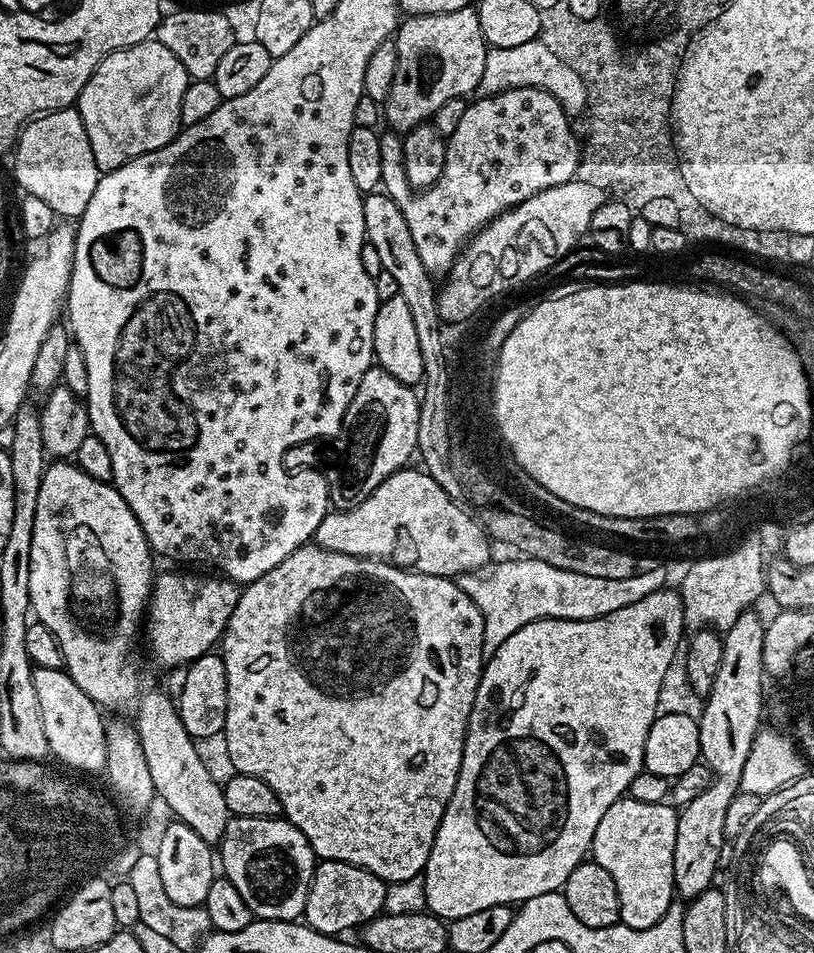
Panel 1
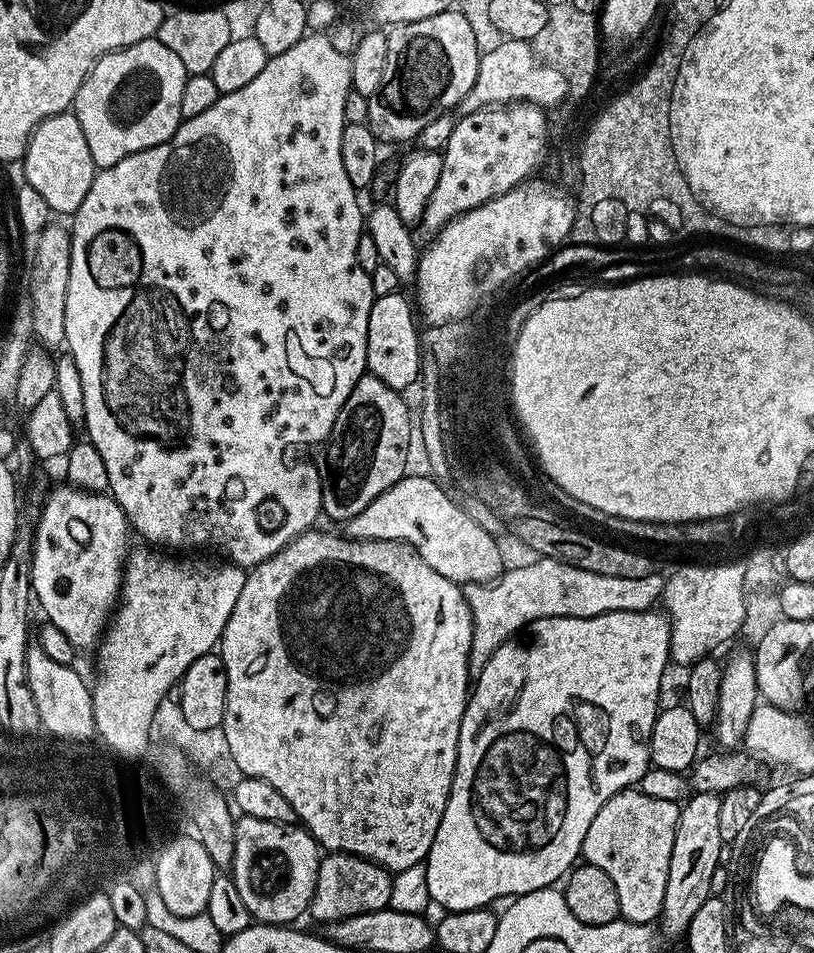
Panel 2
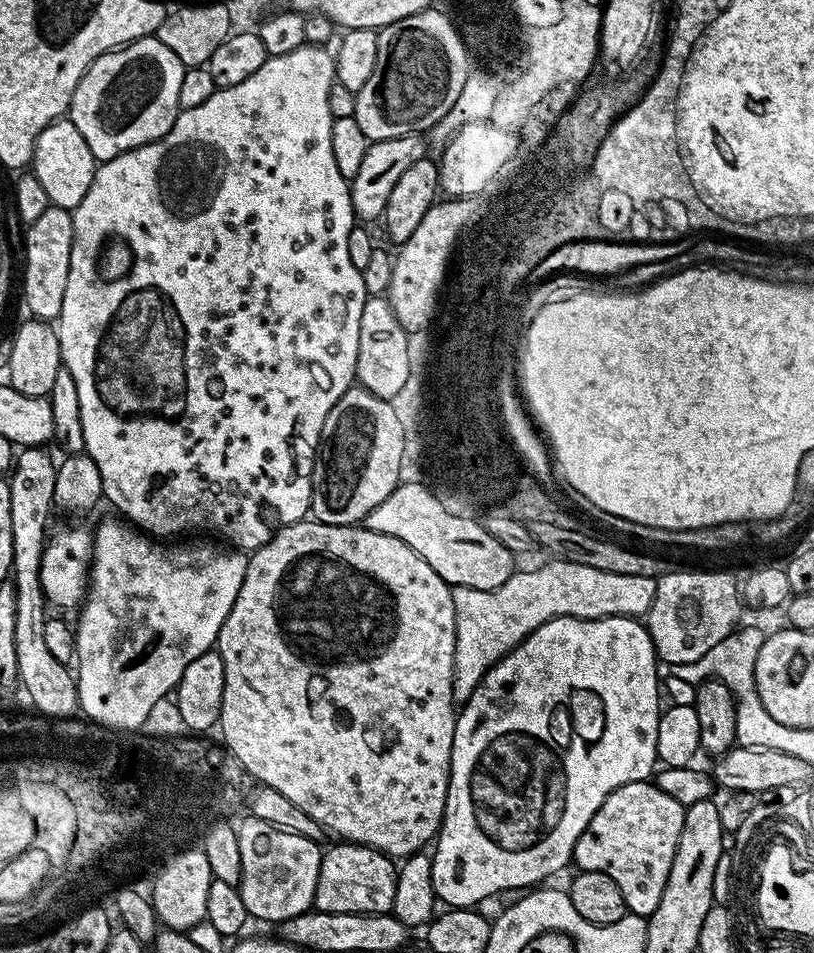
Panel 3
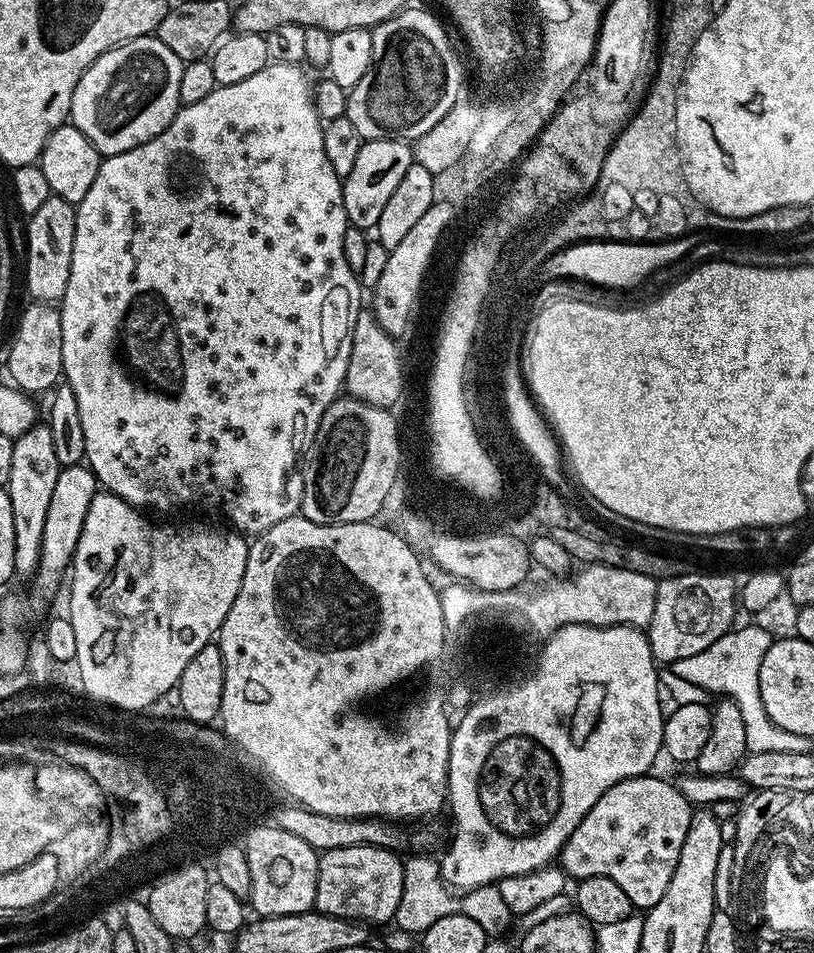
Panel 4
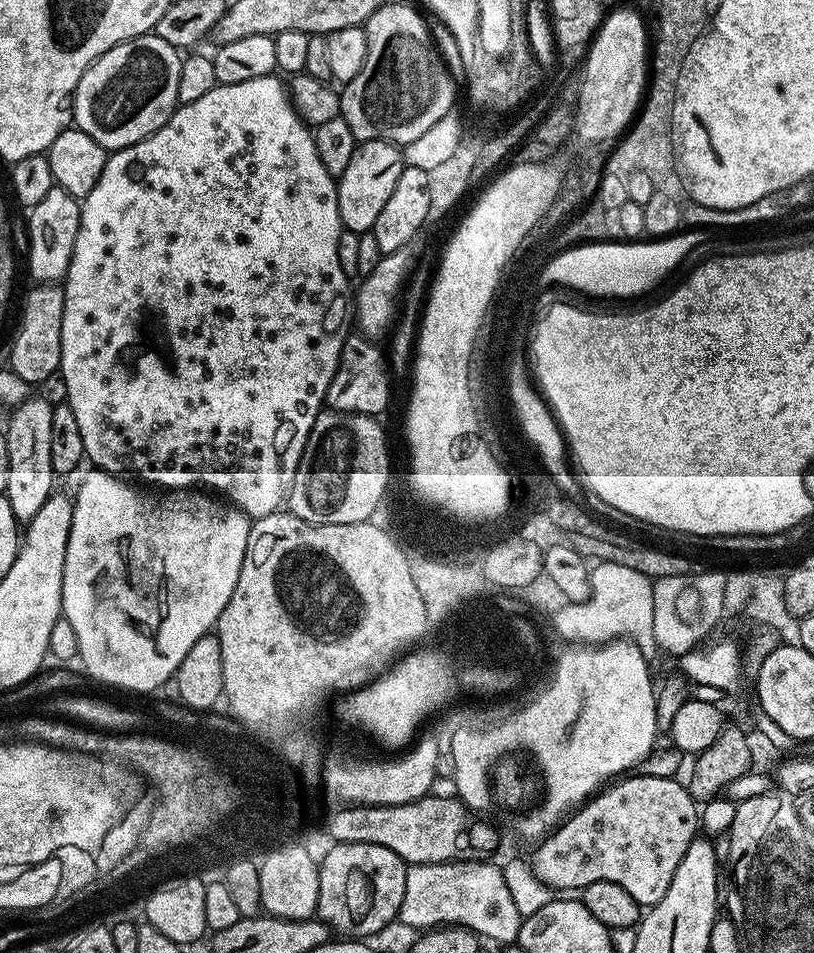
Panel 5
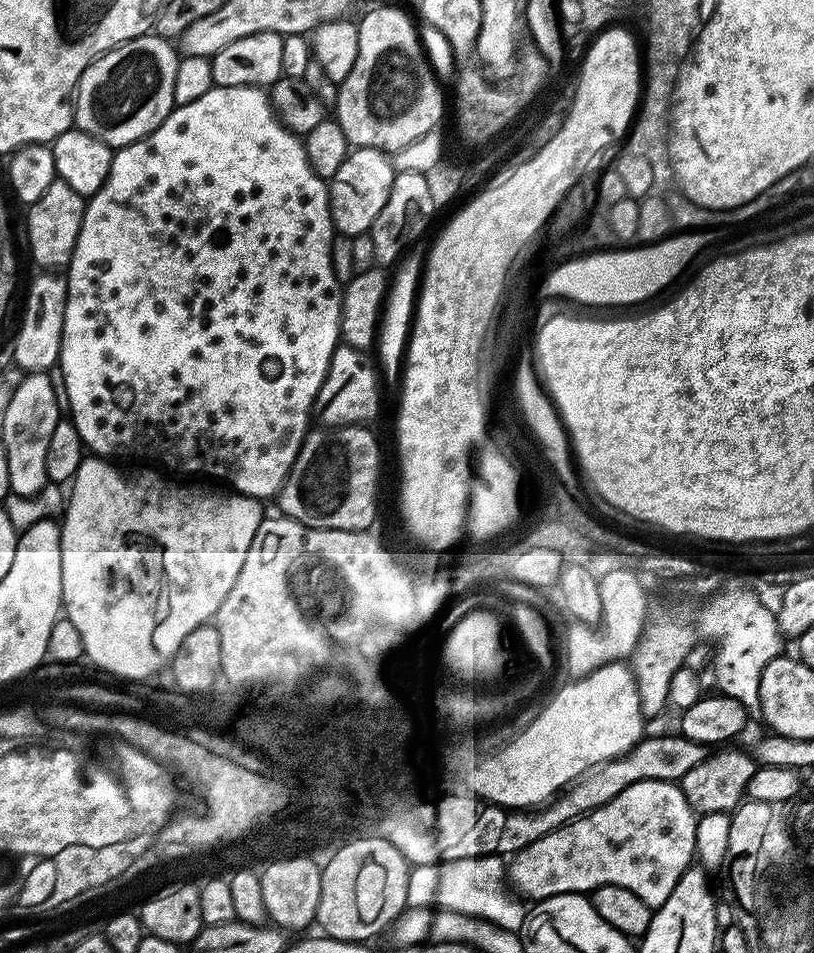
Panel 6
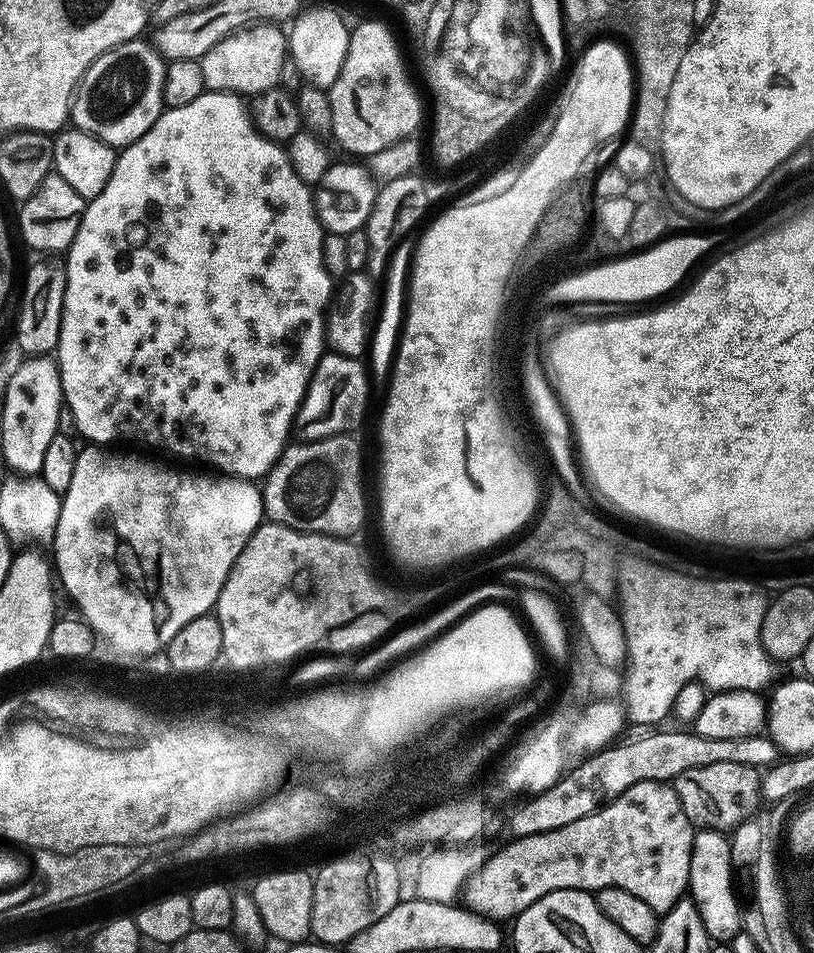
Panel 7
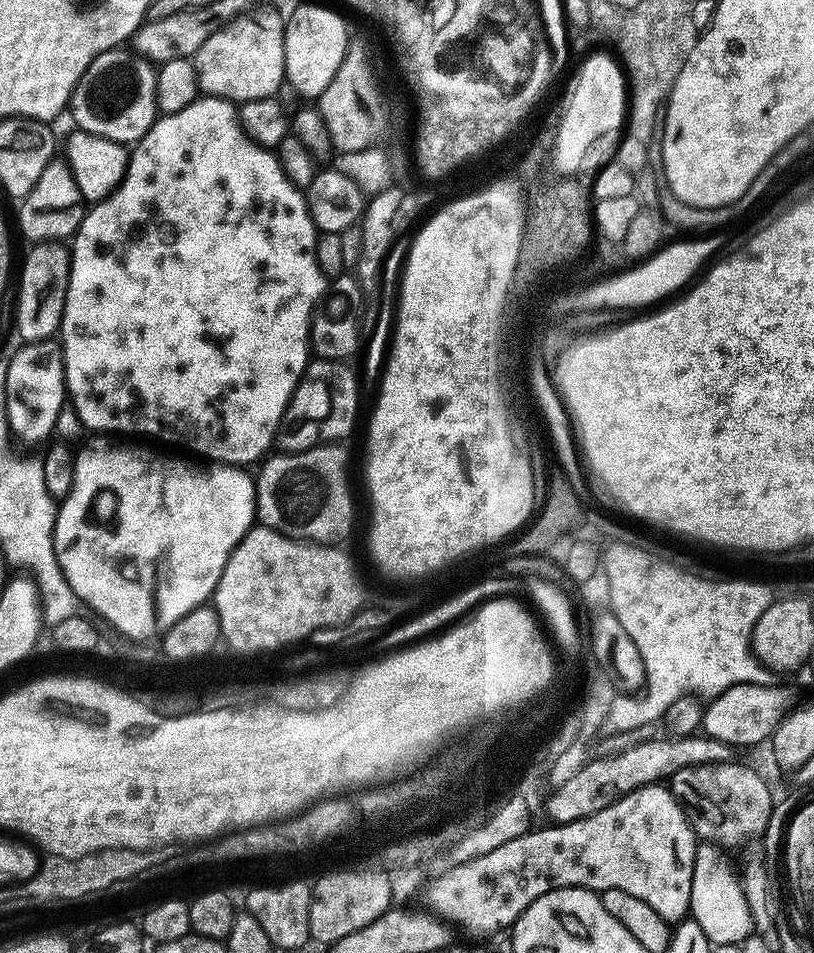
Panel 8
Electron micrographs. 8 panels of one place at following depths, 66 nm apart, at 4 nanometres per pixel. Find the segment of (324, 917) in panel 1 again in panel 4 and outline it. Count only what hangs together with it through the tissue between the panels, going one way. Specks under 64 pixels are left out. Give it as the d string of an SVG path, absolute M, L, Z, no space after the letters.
M372 844L323 853L319 857L320 873L316 875L315 911L368 926L388 924L402 901L405 861L396 854L393 849L375 848Z

